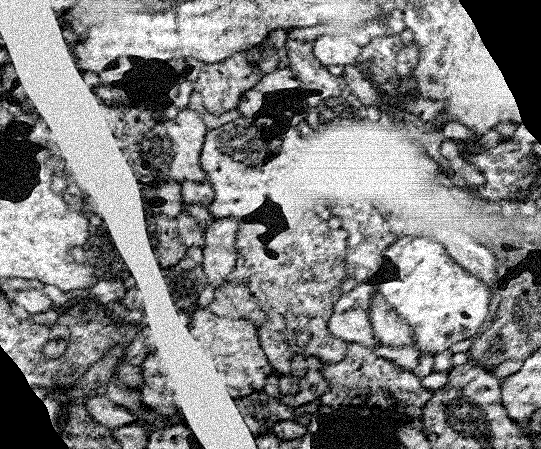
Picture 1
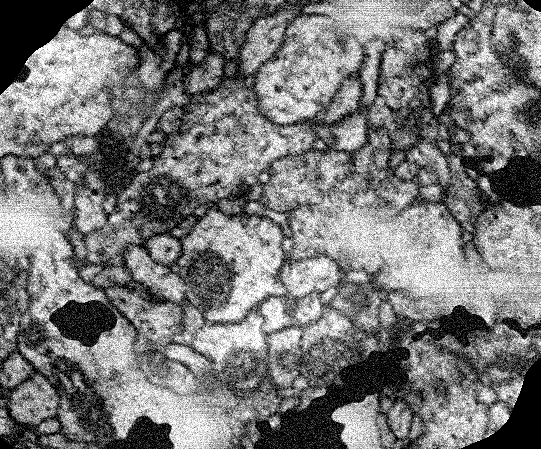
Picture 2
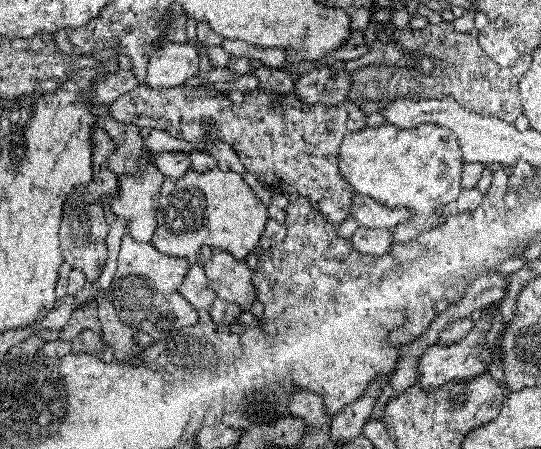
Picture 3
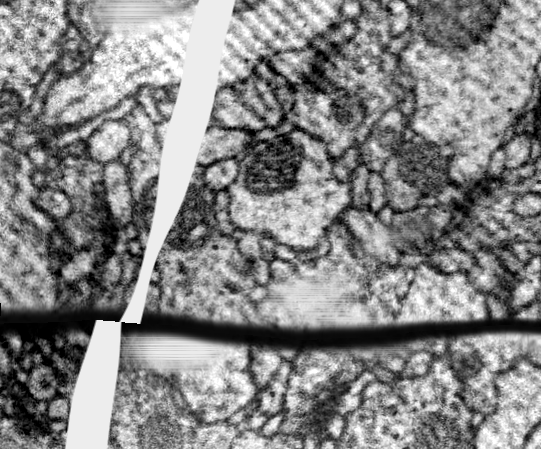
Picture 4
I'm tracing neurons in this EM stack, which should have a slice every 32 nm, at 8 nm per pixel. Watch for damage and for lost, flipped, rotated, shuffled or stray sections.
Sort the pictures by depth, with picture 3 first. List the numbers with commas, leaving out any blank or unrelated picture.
3, 2, 1, 4

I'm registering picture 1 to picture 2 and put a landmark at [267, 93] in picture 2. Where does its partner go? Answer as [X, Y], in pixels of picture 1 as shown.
[416, 248]

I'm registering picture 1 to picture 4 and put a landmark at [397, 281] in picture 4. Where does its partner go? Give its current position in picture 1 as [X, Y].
[229, 304]

